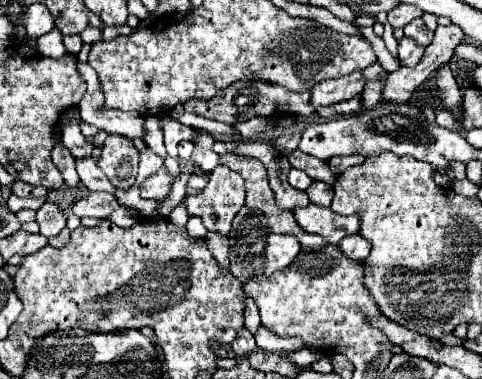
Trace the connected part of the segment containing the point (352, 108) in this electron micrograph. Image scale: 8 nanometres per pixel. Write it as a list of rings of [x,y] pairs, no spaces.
[[[357,94],[357,96],[349,98],[349,100],[319,108],[317,114],[323,116],[323,118],[331,118],[331,116],[337,116],[337,114],[357,114],[359,110],[361,110],[361,94]]]

